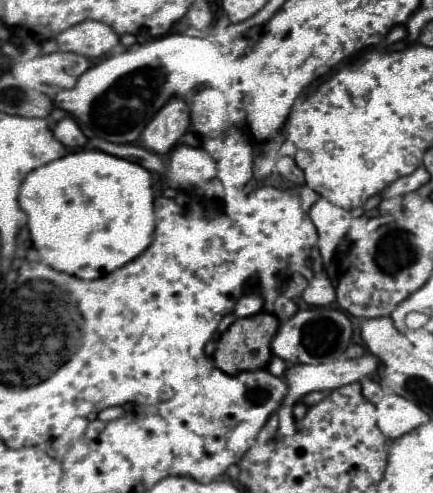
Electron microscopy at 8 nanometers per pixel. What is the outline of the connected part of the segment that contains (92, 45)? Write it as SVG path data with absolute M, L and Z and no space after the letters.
M85 20L61 32L55 42L61 52L75 52L95 60L109 54L119 44L119 36L103 22Z

